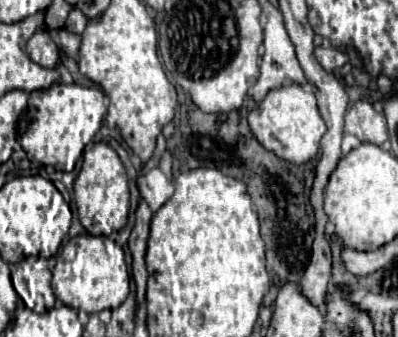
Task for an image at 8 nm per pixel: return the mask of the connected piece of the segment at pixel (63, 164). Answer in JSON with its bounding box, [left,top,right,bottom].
[18,83,108,171]

